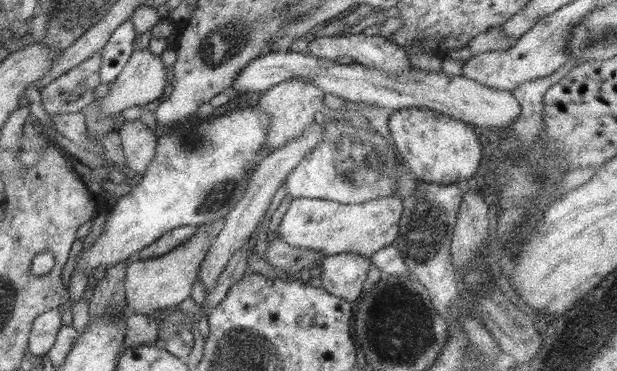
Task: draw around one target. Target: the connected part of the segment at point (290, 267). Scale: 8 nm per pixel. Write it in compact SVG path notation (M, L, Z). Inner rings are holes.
M275 232L274 239L272 239L272 241L268 243L268 247L266 247L266 253L264 253L263 259L268 265L274 267L274 269L282 271L282 273L294 274L297 276L297 272L302 269L310 270L312 268L318 268L321 265L324 257L325 255L322 253L317 253L314 250L300 249L288 246L282 239L278 239L276 237Z

